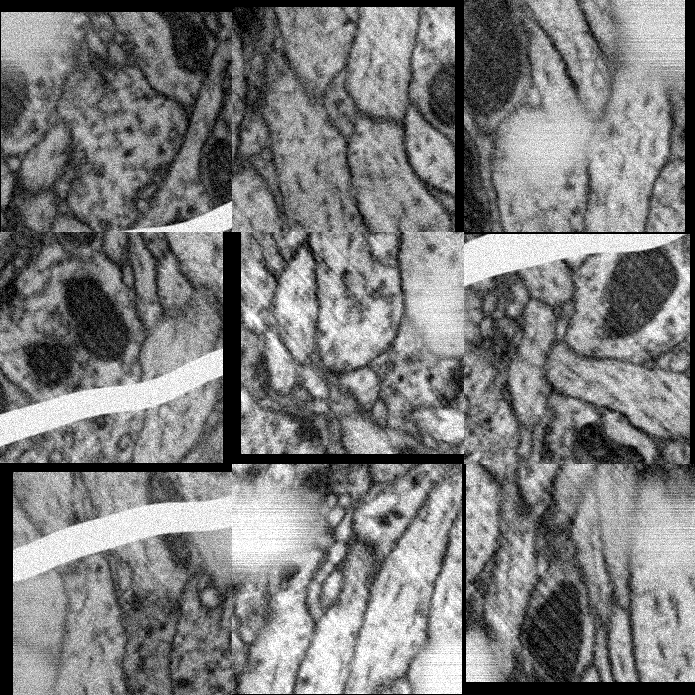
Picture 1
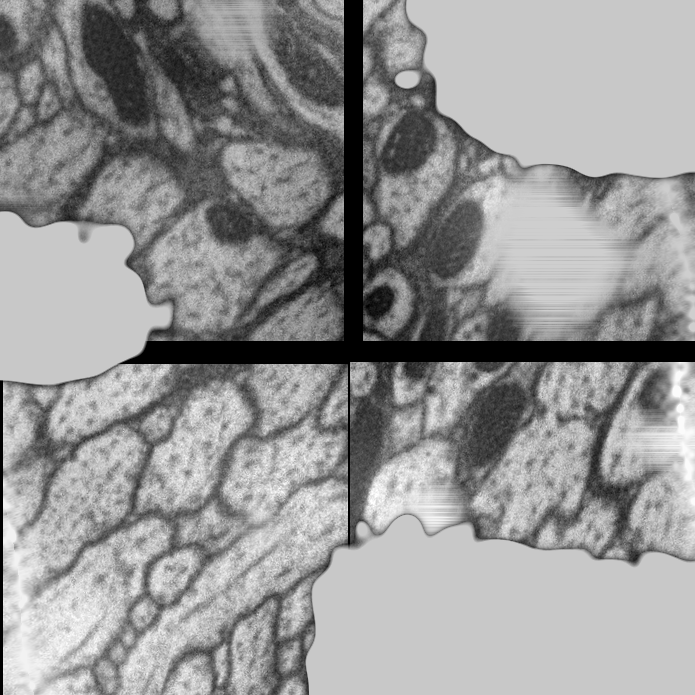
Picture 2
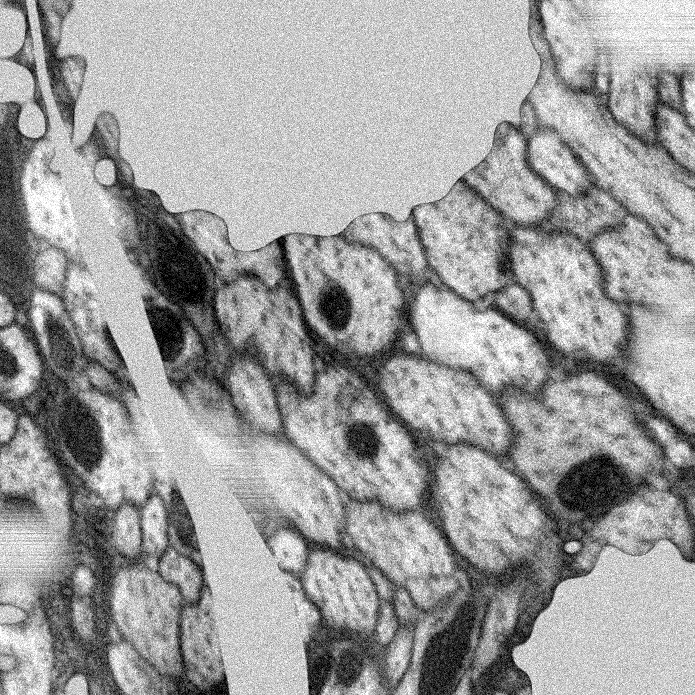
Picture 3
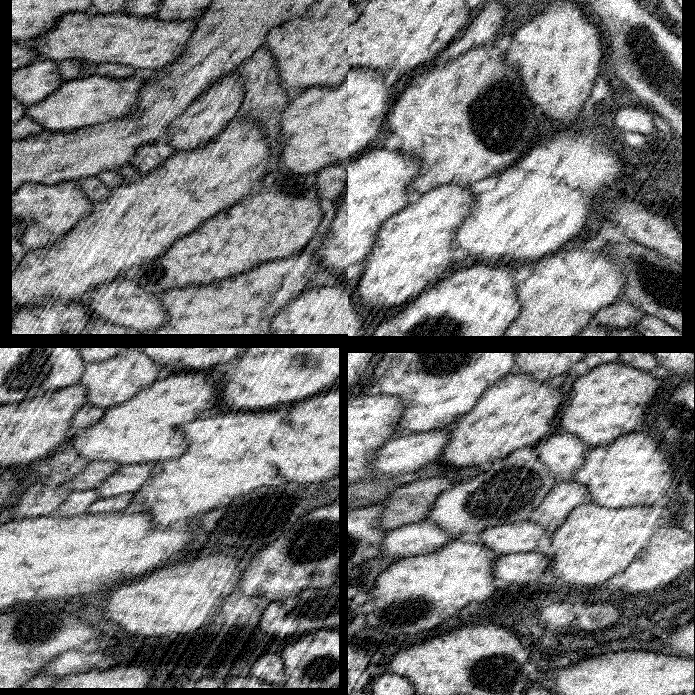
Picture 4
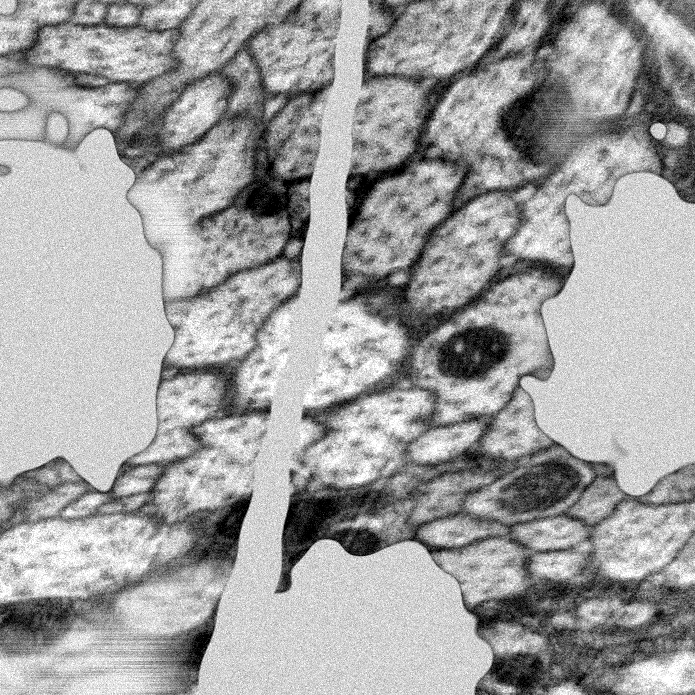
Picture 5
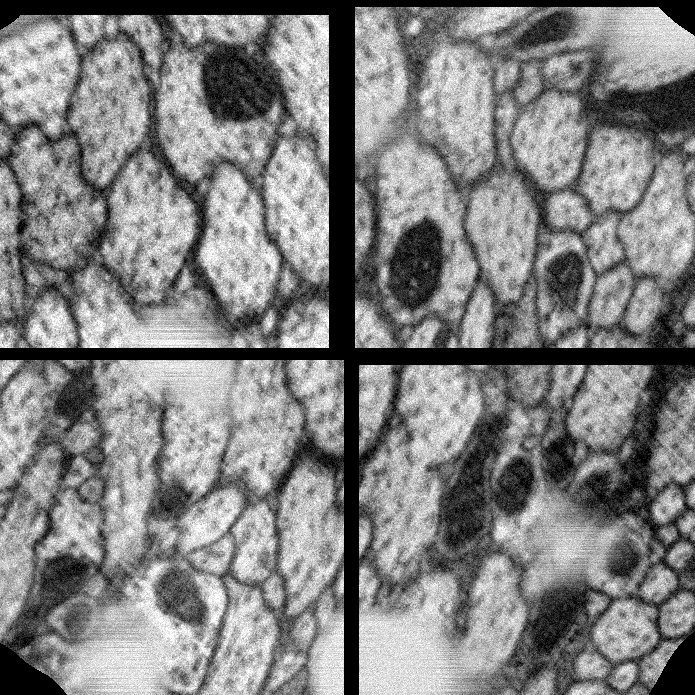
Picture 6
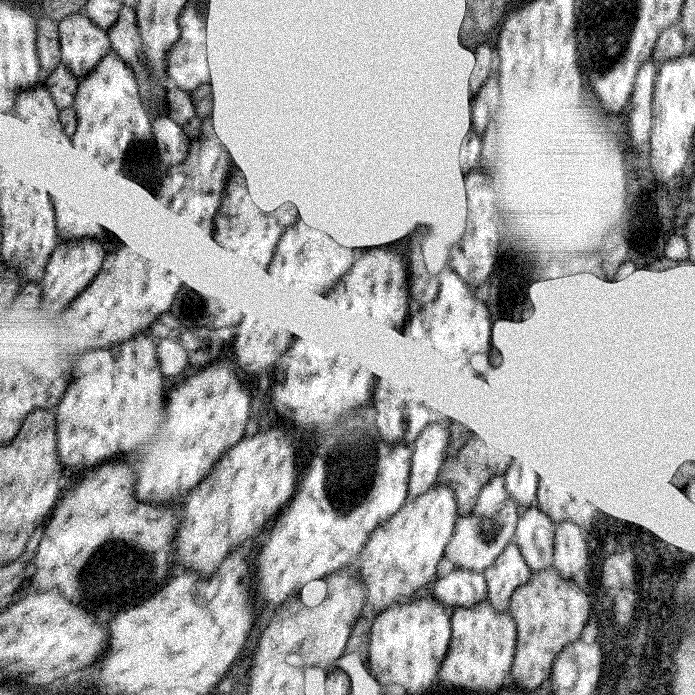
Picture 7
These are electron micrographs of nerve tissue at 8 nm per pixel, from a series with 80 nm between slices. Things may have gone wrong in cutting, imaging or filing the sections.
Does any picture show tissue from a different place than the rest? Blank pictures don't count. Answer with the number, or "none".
1

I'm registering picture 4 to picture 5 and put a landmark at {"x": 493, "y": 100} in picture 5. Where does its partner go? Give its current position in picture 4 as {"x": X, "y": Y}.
{"x": 461, "y": 85}

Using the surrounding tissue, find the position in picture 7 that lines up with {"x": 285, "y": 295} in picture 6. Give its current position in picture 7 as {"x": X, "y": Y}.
{"x": 269, "y": 397}

